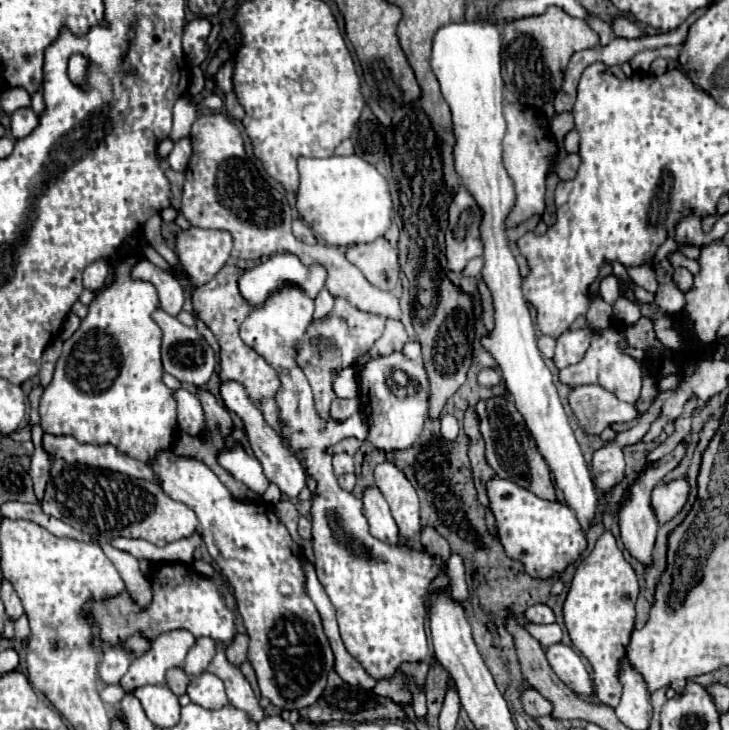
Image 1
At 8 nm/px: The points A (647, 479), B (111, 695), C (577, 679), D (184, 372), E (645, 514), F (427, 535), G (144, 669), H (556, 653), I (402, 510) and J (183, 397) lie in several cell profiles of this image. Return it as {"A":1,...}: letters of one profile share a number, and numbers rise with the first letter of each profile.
{"A":1,"B":2,"C":3,"D":4,"E":1,"F":5,"G":6,"H":3,"I":7,"J":8}

